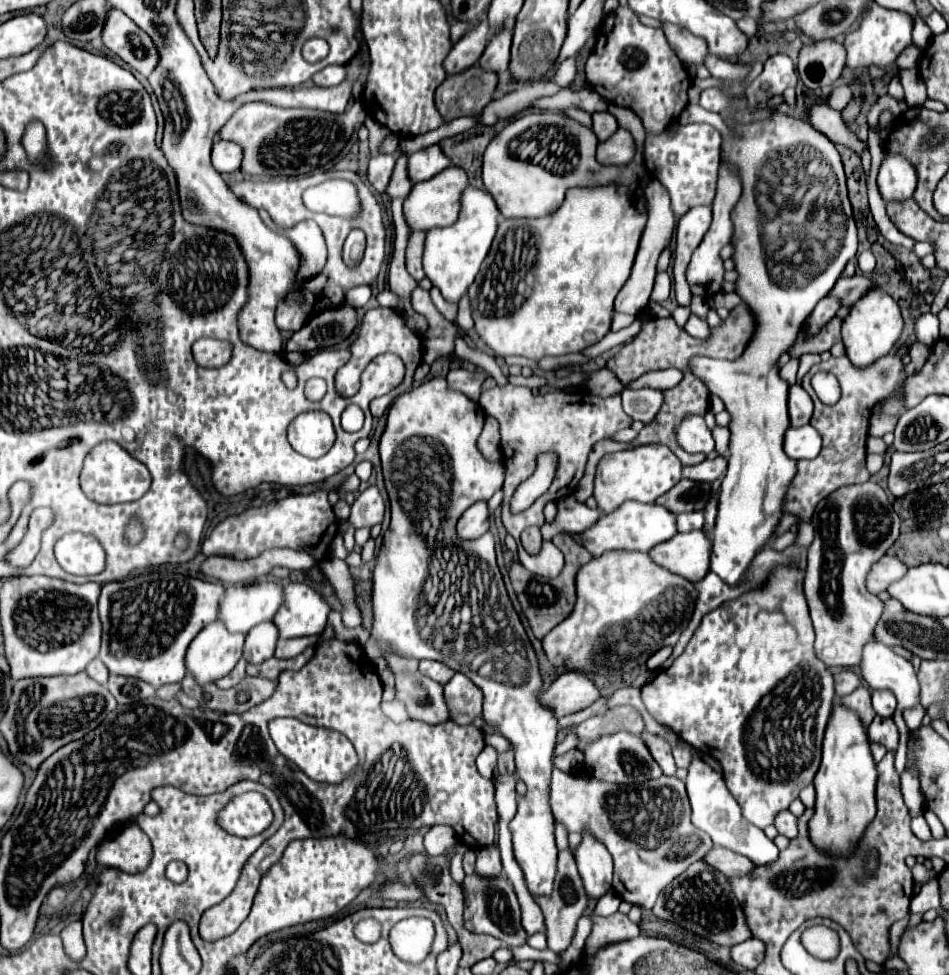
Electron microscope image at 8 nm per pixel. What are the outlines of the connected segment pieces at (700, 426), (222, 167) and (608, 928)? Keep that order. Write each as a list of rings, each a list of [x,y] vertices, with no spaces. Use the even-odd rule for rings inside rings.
[[[689,415],[675,427],[675,437],[679,447],[687,453],[711,453],[715,449],[715,441],[711,429],[705,425],[701,415]]]
[[[217,141],[213,145],[213,153],[211,153],[211,161],[213,167],[219,173],[233,173],[241,169],[241,161],[243,161],[243,149],[239,145],[235,145],[233,141]]]
[[[615,913],[611,917],[595,917],[593,919],[593,931],[587,939],[587,953],[599,949],[601,945],[607,945],[611,941],[625,941],[633,939],[641,933],[639,925],[633,923],[627,915]]]

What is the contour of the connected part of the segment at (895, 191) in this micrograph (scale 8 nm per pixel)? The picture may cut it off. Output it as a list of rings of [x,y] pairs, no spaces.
[[[887,155],[879,167],[877,183],[885,201],[905,201],[915,191],[917,173],[907,157]]]

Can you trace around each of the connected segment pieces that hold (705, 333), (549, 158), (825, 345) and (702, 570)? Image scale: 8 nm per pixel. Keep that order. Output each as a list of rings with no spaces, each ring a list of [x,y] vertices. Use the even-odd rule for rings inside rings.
[[[691,315],[691,317],[689,317],[689,321],[687,321],[687,325],[685,325],[685,331],[687,331],[689,335],[693,335],[693,337],[699,337],[699,339],[711,337],[711,327],[707,325],[707,321],[699,319],[697,315]]]
[[[609,104],[608,111],[613,114],[618,125],[627,129],[635,139],[636,153],[635,159],[631,163],[623,166],[599,165],[595,159],[595,133],[581,127],[573,119],[563,119],[551,111],[543,113],[527,113],[515,121],[511,121],[487,147],[483,155],[483,183],[485,189],[493,195],[493,199],[499,205],[499,211],[507,219],[535,219],[535,217],[545,217],[559,209],[559,205],[565,199],[567,189],[571,187],[595,187],[595,185],[607,185],[607,183],[621,183],[621,185],[631,185],[639,181],[645,175],[643,169],[643,150],[645,142],[645,129],[640,118],[630,109]]]
[[[833,317],[815,335],[811,335],[807,331],[807,323],[803,323],[801,329],[799,329],[799,335],[795,339],[795,343],[787,349],[789,357],[801,357],[805,353],[823,353],[823,351],[829,351],[835,343],[841,341],[841,323],[843,321],[839,317]]]
[[[689,531],[653,547],[649,555],[657,565],[697,583],[709,573],[711,551],[713,541],[705,531]]]

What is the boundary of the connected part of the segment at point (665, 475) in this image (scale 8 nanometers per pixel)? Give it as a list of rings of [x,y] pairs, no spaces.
[[[643,445],[611,453],[605,455],[603,461],[599,461],[593,497],[597,499],[597,505],[603,513],[613,513],[615,509],[619,509],[619,505],[623,505],[623,501],[629,499],[641,503],[655,503],[661,495],[665,495],[673,485],[677,485],[683,479],[681,471],[681,461],[665,445]]]

